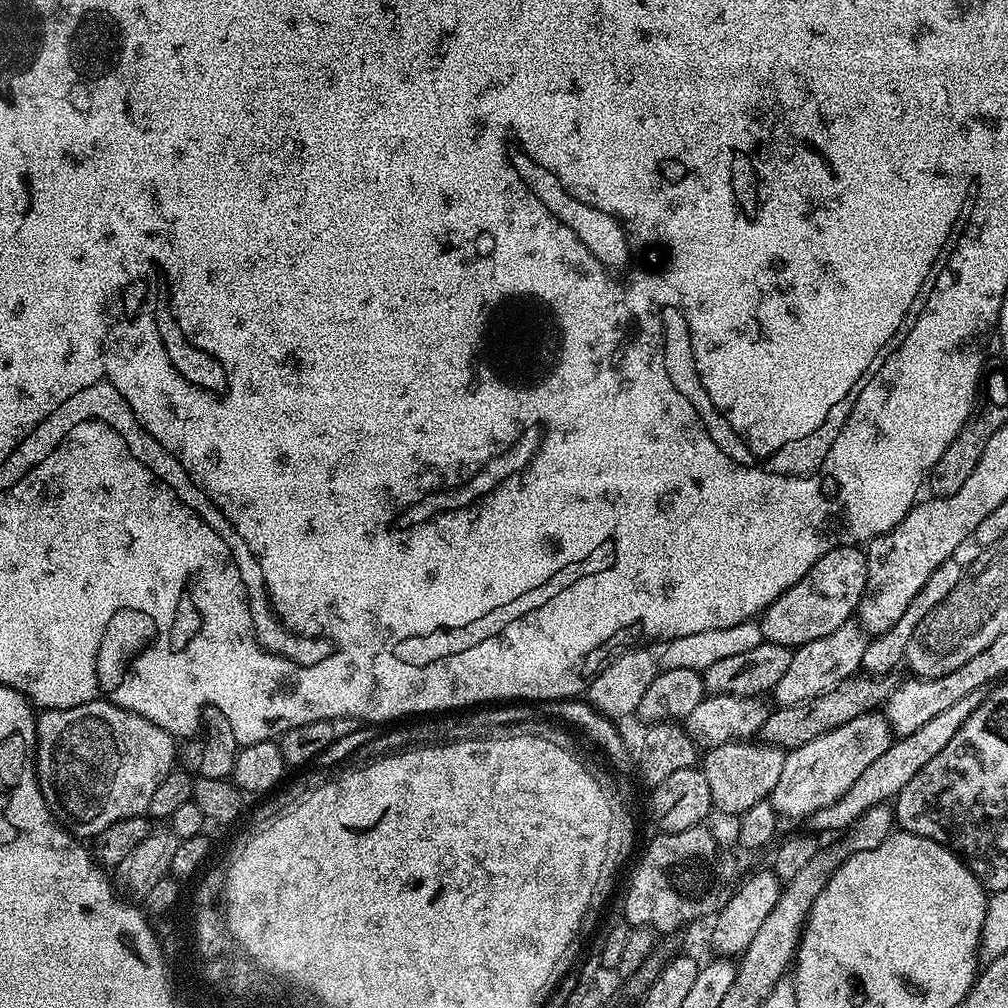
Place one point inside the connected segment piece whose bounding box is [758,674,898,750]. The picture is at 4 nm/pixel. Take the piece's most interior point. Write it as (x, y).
(787, 728)

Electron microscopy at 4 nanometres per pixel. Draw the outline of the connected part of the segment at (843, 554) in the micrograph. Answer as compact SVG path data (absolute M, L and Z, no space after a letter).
M834 546L794 586L784 591L774 603L764 609L758 623L765 641L791 650L806 642L834 634L838 626L853 619L867 586L867 558L856 546Z

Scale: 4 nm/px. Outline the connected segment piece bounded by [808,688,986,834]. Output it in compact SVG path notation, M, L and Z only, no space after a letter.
M985 689L974 690L974 694L966 694L966 698L954 702L954 706L950 706L946 710L942 710L942 714L930 718L930 722L926 722L926 726L921 726L919 730L914 730L914 734L893 739L886 753L866 766L861 777L854 782L853 786L850 786L850 790L842 798L830 806L816 811L808 818L808 824L811 826L809 829L816 834L836 832L842 829L845 831L853 827L866 810L899 796L901 790L910 782L910 778L914 778L914 774L918 774L918 770L922 770L922 766L926 766L926 762L930 762L930 758L934 758L934 754L942 754L942 750L946 750L946 742L950 742L950 738L954 738L954 734L958 734L958 730L962 730L962 726L970 718L970 714L974 714L984 704L985 697Z

